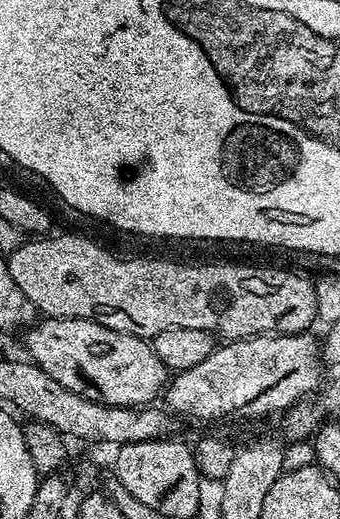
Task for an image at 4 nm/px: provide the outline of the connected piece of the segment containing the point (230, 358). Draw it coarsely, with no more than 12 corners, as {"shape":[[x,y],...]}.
{"shape":[[309,334],[222,343],[163,389],[193,420],[284,413],[322,387]]}

